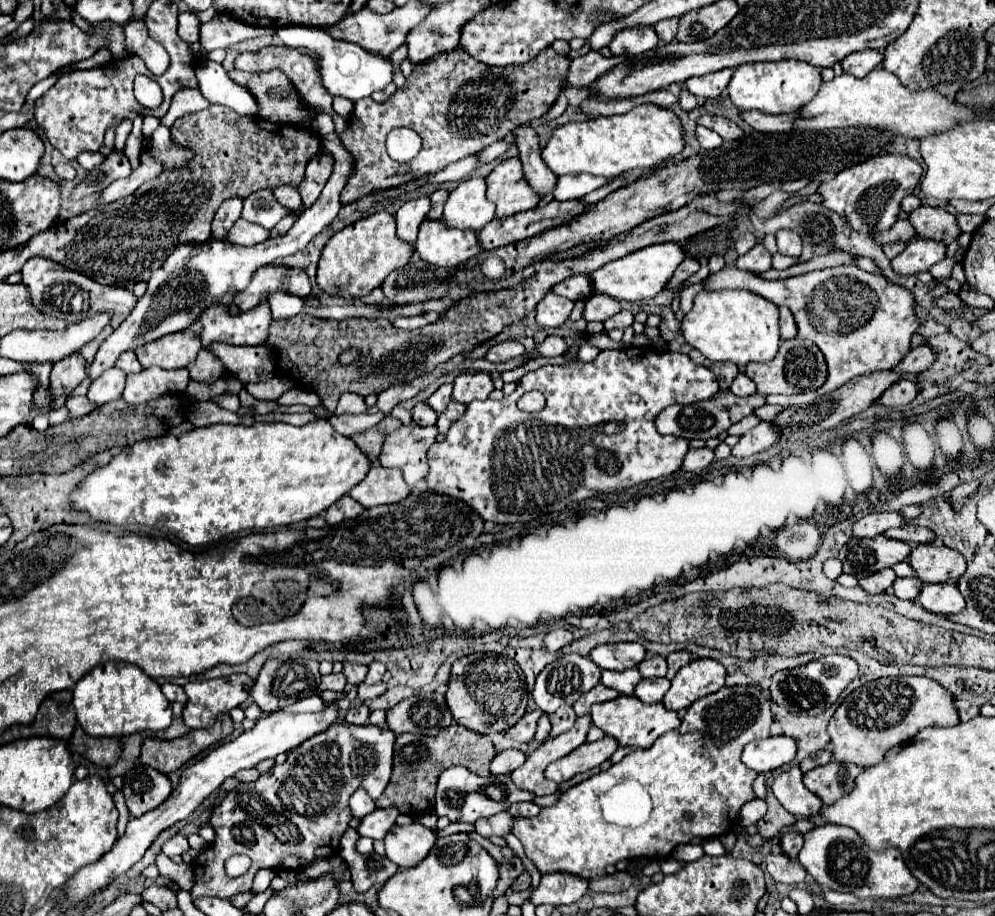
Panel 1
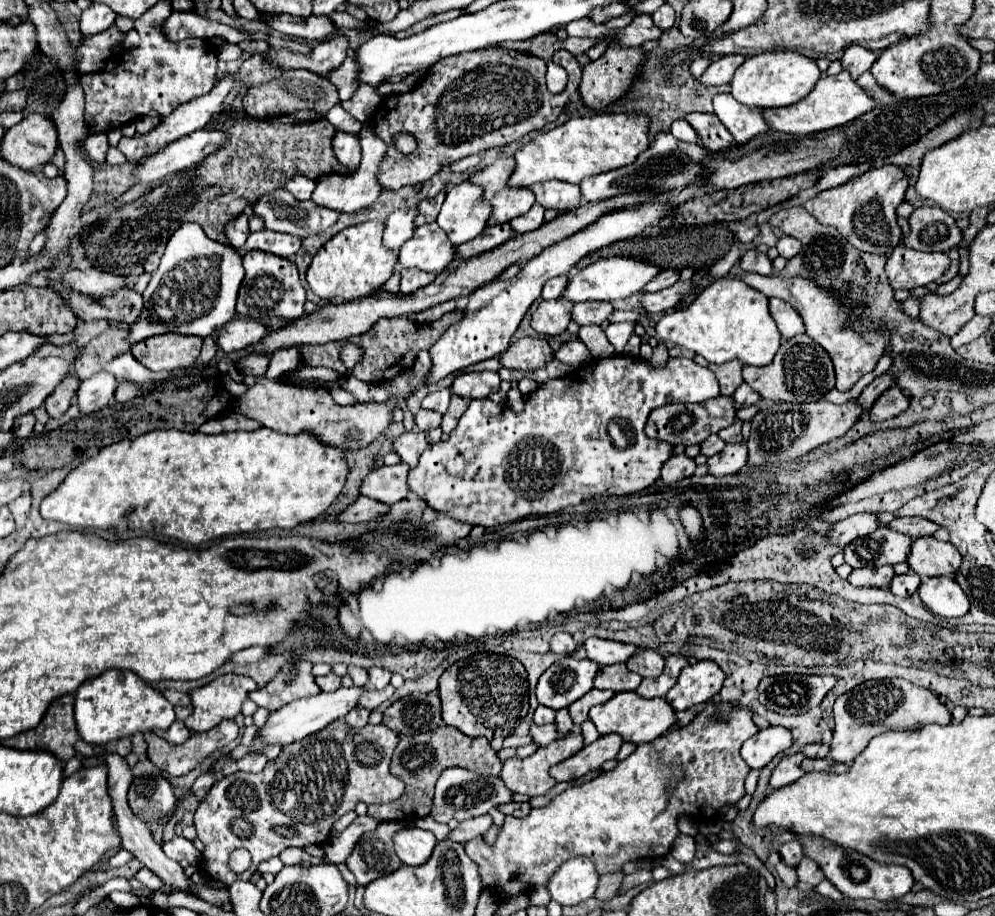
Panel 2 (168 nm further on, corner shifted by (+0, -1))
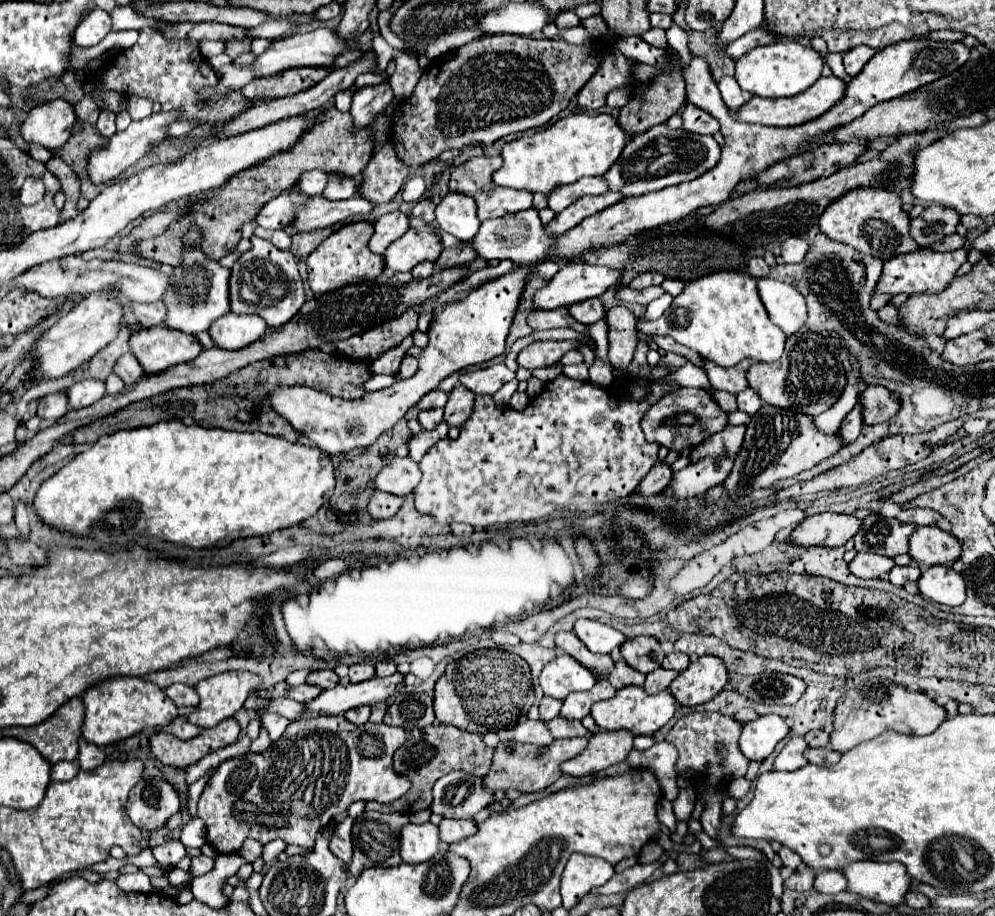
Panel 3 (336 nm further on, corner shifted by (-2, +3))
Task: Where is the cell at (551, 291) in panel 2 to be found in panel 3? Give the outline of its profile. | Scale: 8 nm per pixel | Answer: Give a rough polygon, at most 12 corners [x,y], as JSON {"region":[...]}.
{"region":[[540,262],[536,276],[546,282],[560,270],[554,262]]}

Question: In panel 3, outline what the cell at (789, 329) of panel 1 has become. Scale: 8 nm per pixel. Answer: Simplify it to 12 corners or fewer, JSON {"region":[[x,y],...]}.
{"region":[[758,280],[770,320],[786,336],[804,326],[806,300],[794,286]]}

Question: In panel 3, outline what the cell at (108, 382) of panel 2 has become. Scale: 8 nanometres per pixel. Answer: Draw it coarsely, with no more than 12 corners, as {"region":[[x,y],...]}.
{"region":[[88,378],[70,386],[68,408],[86,408],[106,394],[106,384]]}

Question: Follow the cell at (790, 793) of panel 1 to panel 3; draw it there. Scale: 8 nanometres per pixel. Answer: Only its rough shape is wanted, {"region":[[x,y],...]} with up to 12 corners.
{"region":[[790,738],[774,760],[776,770],[806,766],[804,738]]}

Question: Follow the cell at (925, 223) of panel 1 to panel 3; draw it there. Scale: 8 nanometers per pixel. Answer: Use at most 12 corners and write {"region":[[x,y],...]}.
{"region":[[930,206],[910,222],[918,246],[954,234],[960,214]]}

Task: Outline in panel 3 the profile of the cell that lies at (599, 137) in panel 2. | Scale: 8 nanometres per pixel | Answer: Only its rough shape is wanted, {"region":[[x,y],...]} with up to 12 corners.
{"region":[[572,114],[504,144],[496,186],[548,196],[602,176],[630,136]]}

